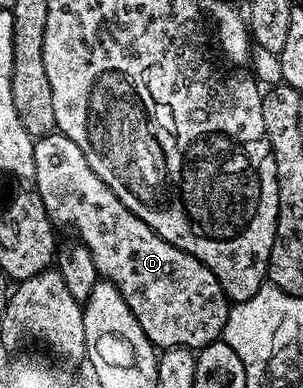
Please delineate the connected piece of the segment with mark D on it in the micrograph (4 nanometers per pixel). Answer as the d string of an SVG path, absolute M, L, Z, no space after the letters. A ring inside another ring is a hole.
M59 132L48 134L34 141L33 155L35 176L31 182L39 200L43 200L43 208L47 208L47 216L54 227L74 226L77 229L74 230L76 237L87 244L98 275L119 290L127 308L131 308L135 320L139 320L139 328L143 328L154 347L187 346L196 352L224 335L231 303L225 297L225 289L219 280L215 280L211 268L160 238L150 226L139 220L139 216L131 213L119 196L115 196L115 192L111 192L111 188L107 188L107 184L95 176L95 168L87 164L87 156L83 156L75 140L67 140L67 136Z

